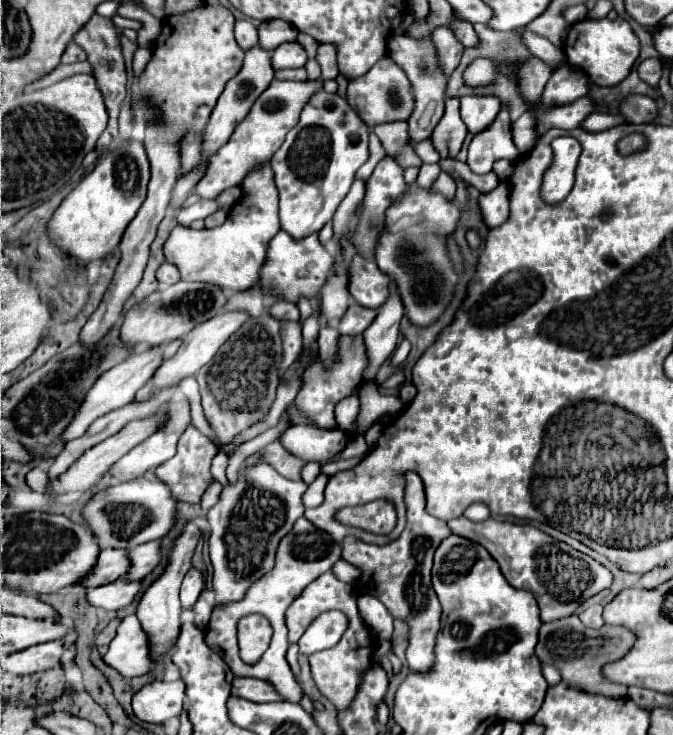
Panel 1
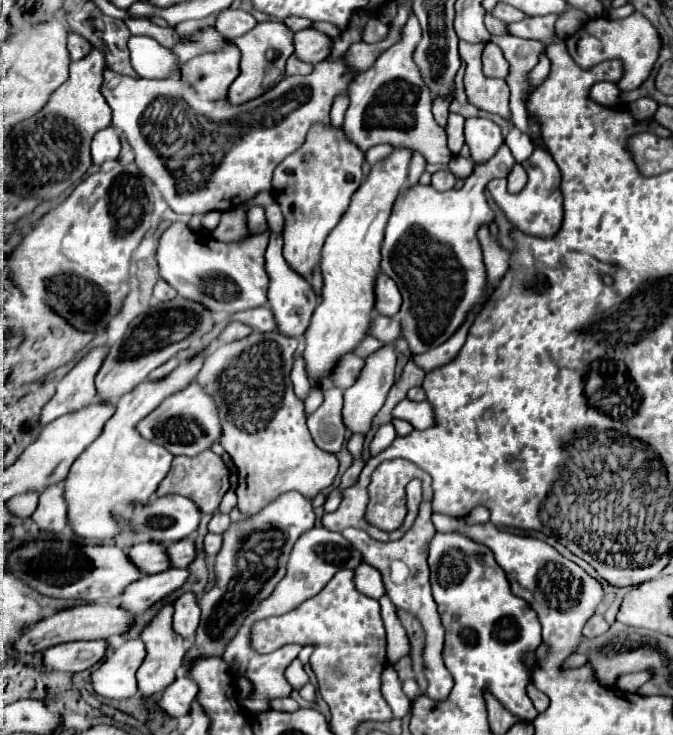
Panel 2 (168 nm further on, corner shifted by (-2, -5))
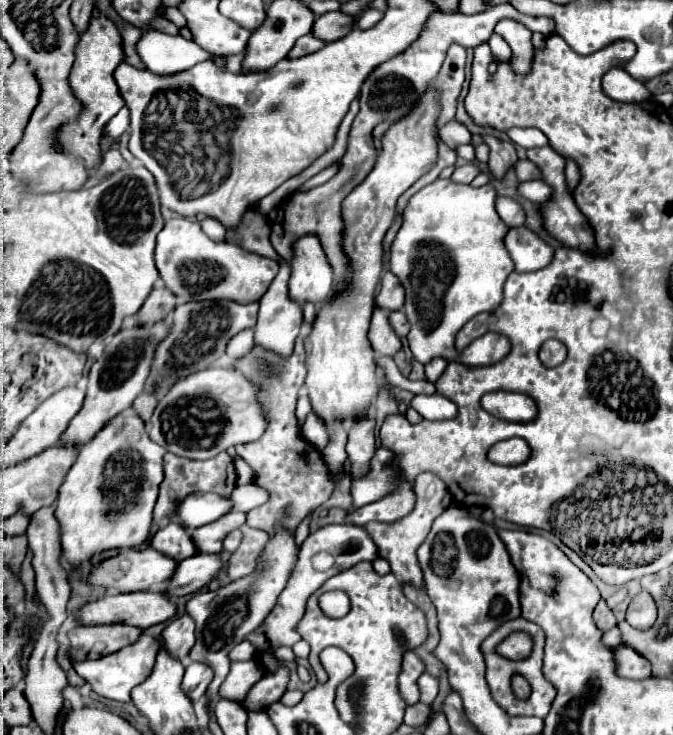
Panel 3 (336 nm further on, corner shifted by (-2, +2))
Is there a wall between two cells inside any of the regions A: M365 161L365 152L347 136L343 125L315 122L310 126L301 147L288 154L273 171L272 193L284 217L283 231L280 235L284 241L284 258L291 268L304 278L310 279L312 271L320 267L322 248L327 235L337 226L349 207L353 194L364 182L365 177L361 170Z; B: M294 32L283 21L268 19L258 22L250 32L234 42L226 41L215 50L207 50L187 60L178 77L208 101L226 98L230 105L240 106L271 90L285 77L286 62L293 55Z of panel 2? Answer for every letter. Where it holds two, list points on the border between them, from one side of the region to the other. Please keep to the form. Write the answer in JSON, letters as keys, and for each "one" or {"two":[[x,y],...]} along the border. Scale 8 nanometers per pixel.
{"A":"one","B":{"two":[[234,42],[240,51],[239,73],[228,87],[226,97]]}}

